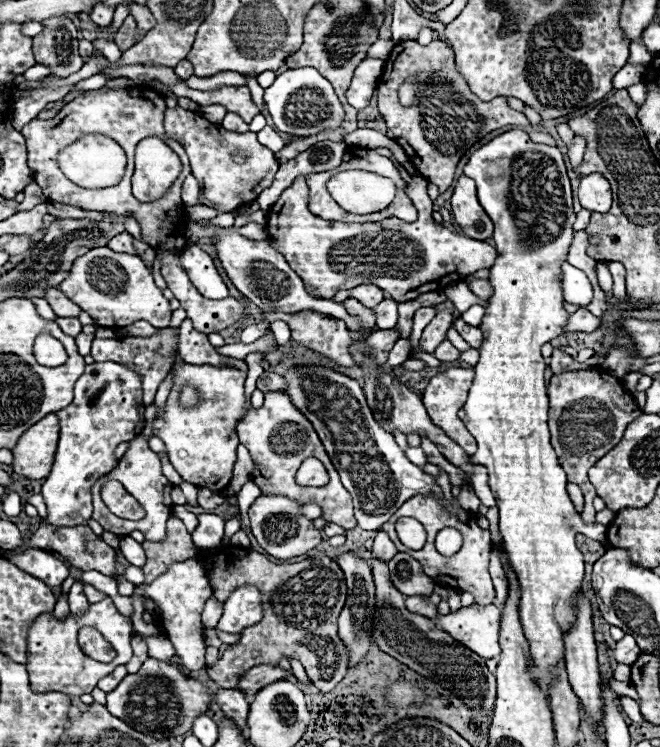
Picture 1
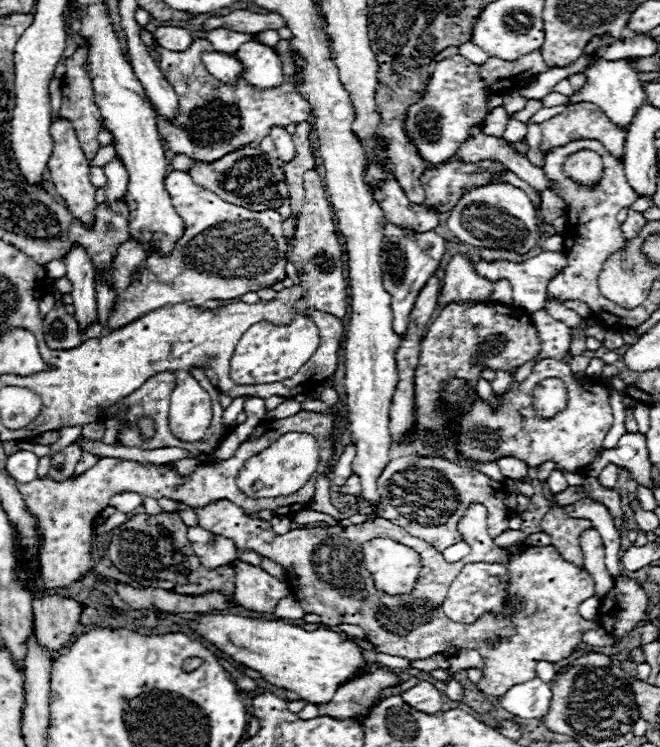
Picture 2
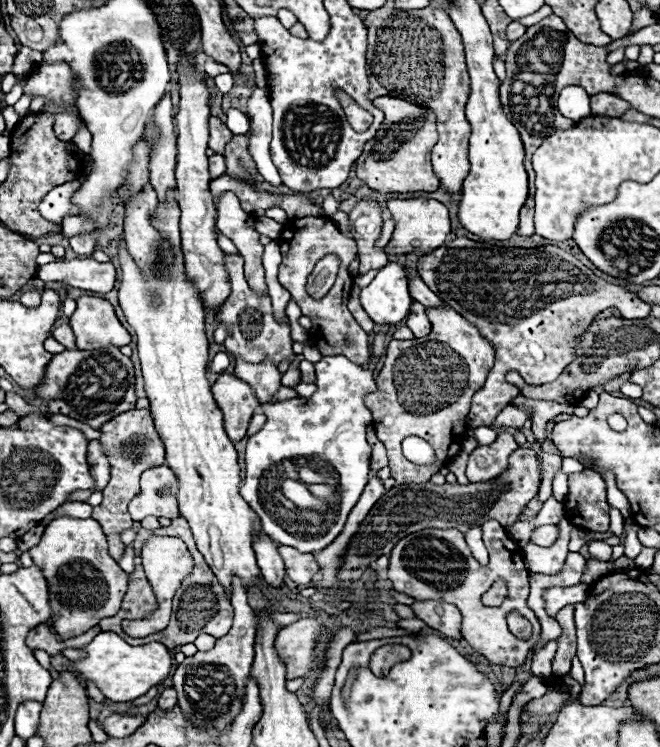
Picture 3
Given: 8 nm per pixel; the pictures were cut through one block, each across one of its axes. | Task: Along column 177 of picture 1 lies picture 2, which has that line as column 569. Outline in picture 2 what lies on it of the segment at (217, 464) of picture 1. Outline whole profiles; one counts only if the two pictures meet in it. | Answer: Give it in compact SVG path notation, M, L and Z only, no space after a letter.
M542 360L534 366L534 382L556 376L568 384L568 404L564 412L552 418L538 418L532 406L532 388L522 384L512 384L510 390L500 396L502 408L492 412L482 400L478 400L468 416L458 422L458 450L464 458L472 460L498 460L500 456L516 456L528 466L538 466L546 460L554 460L558 468L580 472L586 464L602 450L602 440L612 428L614 416L606 387L594 378L588 378L584 386L578 386L572 378L568 364L558 360Z

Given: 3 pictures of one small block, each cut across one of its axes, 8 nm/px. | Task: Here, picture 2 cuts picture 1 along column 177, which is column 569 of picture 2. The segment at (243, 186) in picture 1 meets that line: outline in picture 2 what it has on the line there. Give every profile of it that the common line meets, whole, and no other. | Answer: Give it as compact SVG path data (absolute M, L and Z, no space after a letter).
M582 102L582 104L574 104L574 106L568 106L562 114L554 116L552 120L546 120L542 124L542 150L550 150L550 148L556 148L556 146L564 146L566 142L570 140L578 140L578 138L594 138L598 142L602 142L614 156L622 158L622 152L624 152L624 138L626 138L626 130L622 128L616 128L612 124L612 120L608 120L608 116L596 106L596 104L590 104L590 102Z

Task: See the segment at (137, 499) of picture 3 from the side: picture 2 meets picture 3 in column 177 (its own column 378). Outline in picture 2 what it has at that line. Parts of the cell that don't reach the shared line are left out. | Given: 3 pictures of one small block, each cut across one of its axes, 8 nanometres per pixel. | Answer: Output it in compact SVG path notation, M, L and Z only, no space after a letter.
M410 454L390 460L378 478L378 486L380 500L372 510L374 516L404 526L412 536L432 544L438 552L444 552L448 546L462 540L462 534L456 526L468 510L468 506L474 502L484 504L488 512L488 532L492 538L508 530L508 520L512 518L512 512L504 506L502 482L492 480L474 468L456 466L440 458L436 460Z

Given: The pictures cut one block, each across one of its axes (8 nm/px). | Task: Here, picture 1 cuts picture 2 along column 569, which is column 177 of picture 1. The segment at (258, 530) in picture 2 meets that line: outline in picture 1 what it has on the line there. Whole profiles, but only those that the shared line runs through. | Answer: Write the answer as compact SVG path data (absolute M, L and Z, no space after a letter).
M188 558L184 562L174 562L150 586L138 586L136 588L137 590L134 590L134 593L152 598L158 604L158 608L160 608L158 622L164 628L166 638L172 642L176 656L180 658L180 664L188 670L200 670L200 668L206 667L205 629L201 614L204 602L212 596L212 588L208 584L208 578L206 578L200 562L194 558Z

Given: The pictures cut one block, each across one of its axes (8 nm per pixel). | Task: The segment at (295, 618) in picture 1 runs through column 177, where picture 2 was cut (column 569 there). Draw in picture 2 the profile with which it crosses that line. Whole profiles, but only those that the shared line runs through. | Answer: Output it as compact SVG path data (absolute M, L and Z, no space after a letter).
M556 506L548 510L548 514L540 520L542 532L546 532L552 538L552 546L562 554L564 560L583 567L583 555L578 544L580 532L590 528L590 520L582 518L570 518L562 514L562 508Z

